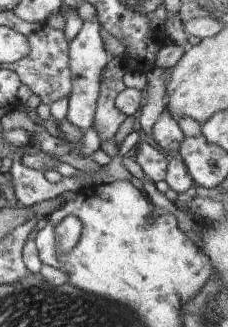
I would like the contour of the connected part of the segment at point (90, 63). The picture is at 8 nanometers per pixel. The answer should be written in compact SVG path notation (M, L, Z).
M96 20L82 22L78 35L68 45L69 70L72 71L72 93L69 95L67 118L72 125L85 131L95 120L103 69L109 62L100 38L100 23Z

